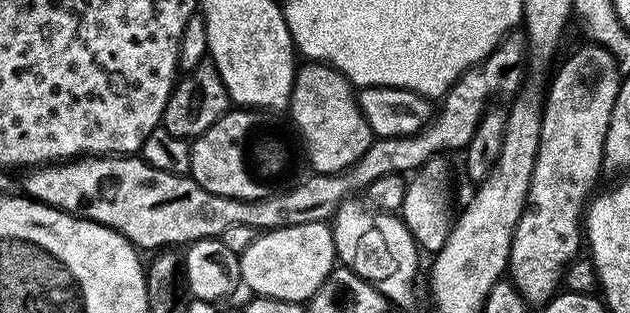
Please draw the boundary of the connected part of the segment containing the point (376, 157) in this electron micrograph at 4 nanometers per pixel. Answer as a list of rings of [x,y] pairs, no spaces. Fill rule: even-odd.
[[[518,30],[509,32],[509,34],[506,35],[505,38],[495,46],[493,52],[489,52],[489,54],[486,55],[485,58],[478,64],[474,64],[472,67],[470,67],[464,73],[464,75],[462,75],[462,79],[455,82],[454,85],[446,91],[445,96],[441,97],[439,103],[442,105],[440,105],[439,108],[437,105],[436,115],[433,117],[433,119],[431,119],[430,123],[422,127],[422,129],[419,130],[416,134],[412,134],[411,136],[397,136],[396,138],[388,138],[387,140],[383,140],[381,138],[375,139],[374,143],[371,144],[370,149],[367,150],[367,152],[365,152],[365,154],[361,156],[360,159],[358,159],[351,168],[346,169],[345,172],[341,174],[335,174],[333,176],[310,174],[310,177],[308,177],[307,180],[300,181],[299,184],[295,186],[295,188],[290,188],[287,190],[287,192],[278,192],[275,194],[275,196],[270,196],[270,194],[263,195],[262,199],[260,200],[237,200],[236,198],[224,198],[223,196],[217,196],[208,190],[204,190],[200,185],[198,185],[198,183],[196,183],[194,180],[191,180],[189,175],[166,173],[164,170],[154,169],[152,165],[146,164],[143,159],[134,154],[128,156],[91,156],[89,154],[83,154],[73,160],[68,160],[65,162],[51,162],[41,166],[35,166],[29,169],[29,171],[23,175],[26,177],[24,177],[22,180],[23,189],[21,188],[21,191],[25,193],[29,199],[37,200],[39,204],[47,204],[49,208],[58,208],[61,210],[61,212],[69,212],[71,216],[80,216],[84,220],[91,220],[97,224],[103,224],[105,228],[116,230],[120,235],[122,235],[126,240],[129,240],[130,243],[139,250],[145,250],[145,248],[162,250],[167,246],[178,246],[174,244],[182,244],[181,246],[186,246],[196,240],[213,240],[215,238],[221,237],[222,232],[224,230],[228,230],[228,226],[248,226],[249,228],[253,228],[255,230],[269,230],[271,228],[300,226],[301,224],[321,224],[323,222],[329,221],[337,211],[338,207],[344,203],[345,200],[353,197],[355,194],[361,193],[372,182],[376,182],[376,178],[384,178],[388,174],[413,174],[417,172],[417,170],[421,168],[422,165],[426,164],[434,157],[441,157],[443,154],[449,154],[448,152],[454,152],[457,150],[457,148],[458,151],[465,149],[467,142],[472,138],[472,134],[476,134],[476,126],[480,126],[480,122],[482,121],[483,116],[486,115],[491,105],[497,101],[494,99],[499,96],[500,99],[507,99],[506,101],[509,101],[511,98],[517,96],[518,93],[522,91],[524,87],[524,81],[522,81],[522,79],[525,78],[526,72],[528,73],[528,49],[526,47],[525,35],[523,35],[523,33]]]

